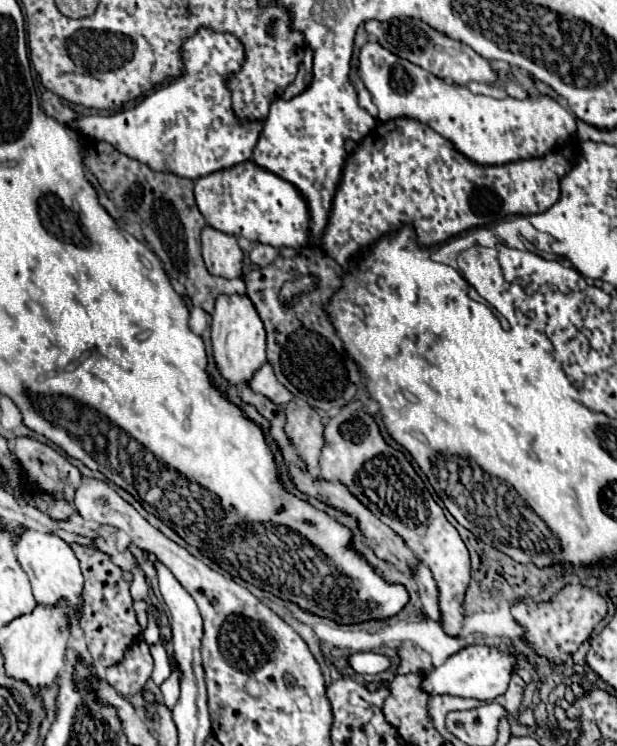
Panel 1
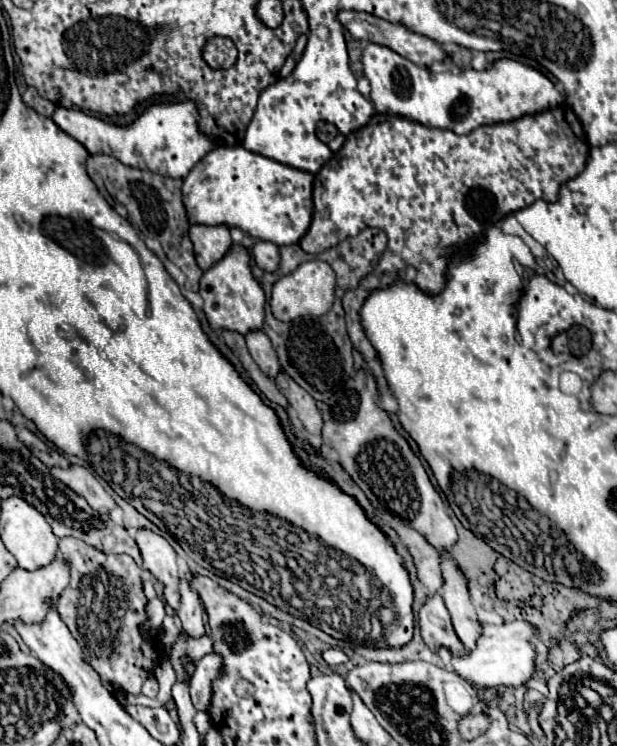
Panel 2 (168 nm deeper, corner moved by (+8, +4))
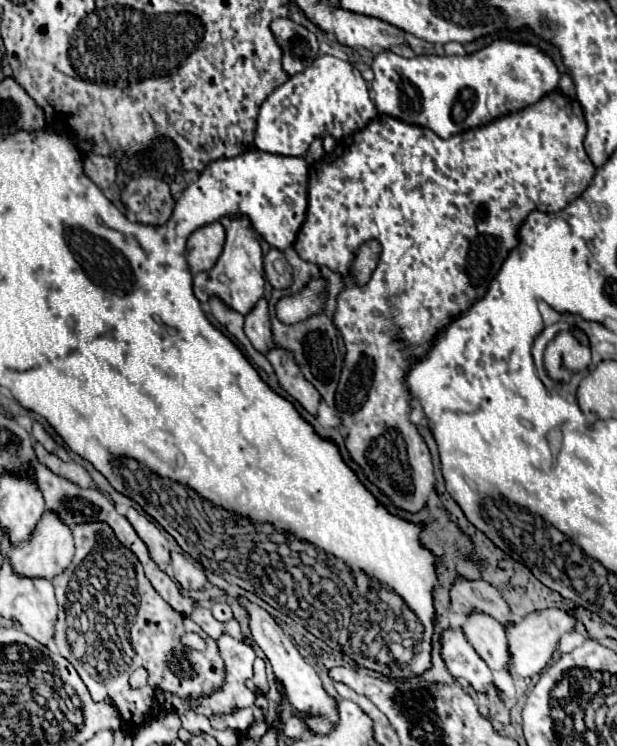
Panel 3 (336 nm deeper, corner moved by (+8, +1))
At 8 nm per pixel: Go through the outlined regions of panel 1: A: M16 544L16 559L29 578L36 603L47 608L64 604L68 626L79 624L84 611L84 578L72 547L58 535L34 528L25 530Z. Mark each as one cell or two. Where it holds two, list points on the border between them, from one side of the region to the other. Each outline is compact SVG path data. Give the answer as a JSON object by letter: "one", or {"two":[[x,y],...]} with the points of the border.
{"A":"one"}

